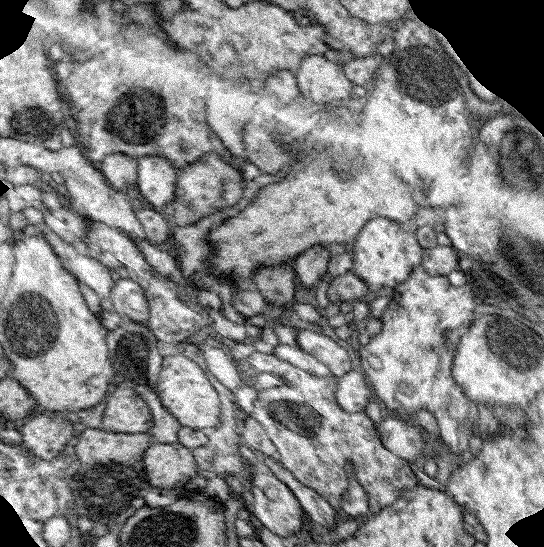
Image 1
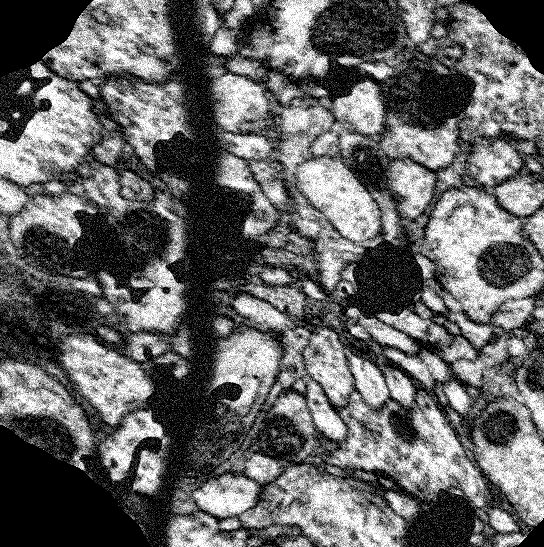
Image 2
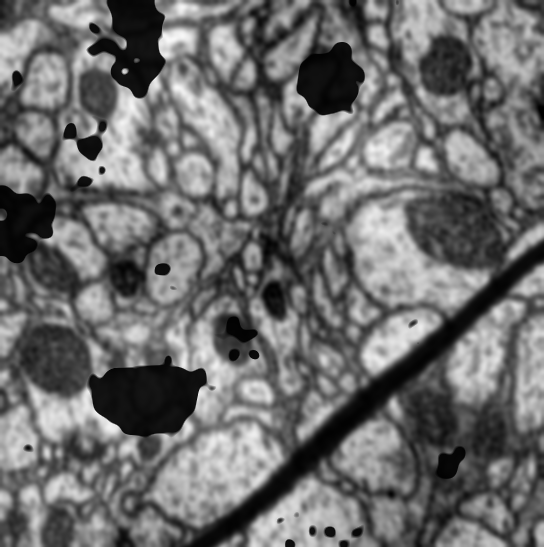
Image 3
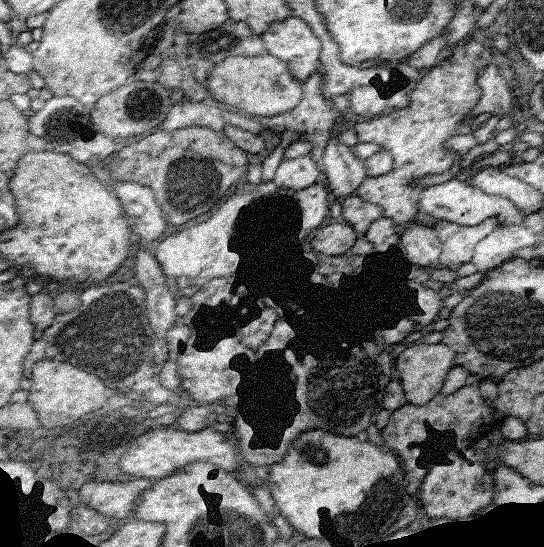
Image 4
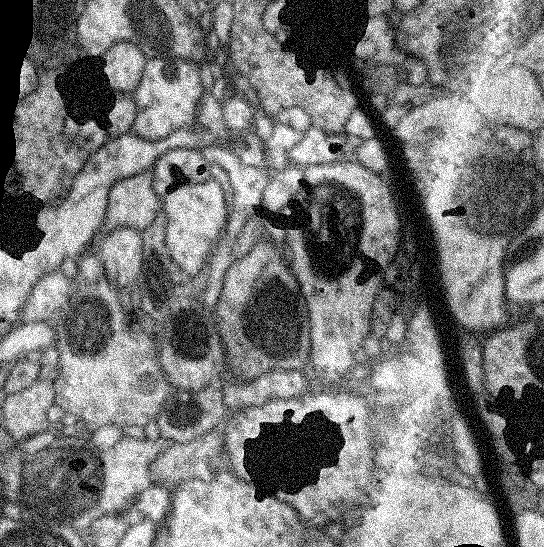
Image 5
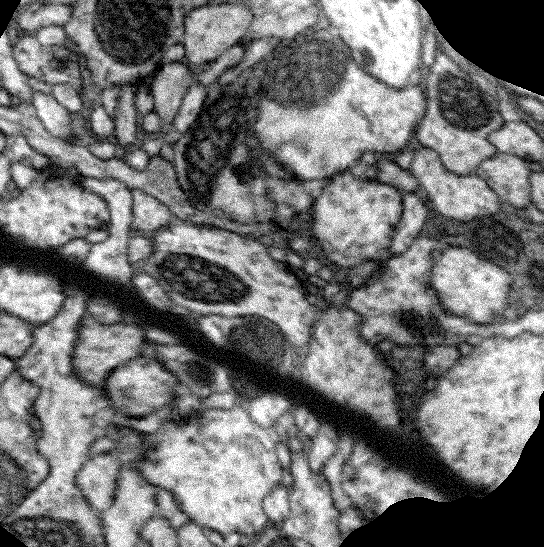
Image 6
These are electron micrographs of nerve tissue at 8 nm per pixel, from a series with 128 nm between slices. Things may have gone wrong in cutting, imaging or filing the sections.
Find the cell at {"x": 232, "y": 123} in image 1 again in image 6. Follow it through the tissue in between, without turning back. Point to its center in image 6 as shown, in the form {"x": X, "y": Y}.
{"x": 106, "y": 260}

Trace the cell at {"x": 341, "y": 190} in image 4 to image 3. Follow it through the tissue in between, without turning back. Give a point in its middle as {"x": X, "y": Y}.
{"x": 253, "y": 199}

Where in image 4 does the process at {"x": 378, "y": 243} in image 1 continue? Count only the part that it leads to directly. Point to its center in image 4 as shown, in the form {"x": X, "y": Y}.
{"x": 214, "y": 365}

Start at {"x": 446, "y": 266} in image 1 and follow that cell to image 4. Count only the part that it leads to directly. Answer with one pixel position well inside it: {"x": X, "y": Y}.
{"x": 198, "y": 417}

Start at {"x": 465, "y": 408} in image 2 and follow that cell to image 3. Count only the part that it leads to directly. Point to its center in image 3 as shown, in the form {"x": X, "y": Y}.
{"x": 256, "y": 3}

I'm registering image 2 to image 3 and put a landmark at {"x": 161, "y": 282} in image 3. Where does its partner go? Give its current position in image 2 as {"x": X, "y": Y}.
{"x": 333, "y": 179}

